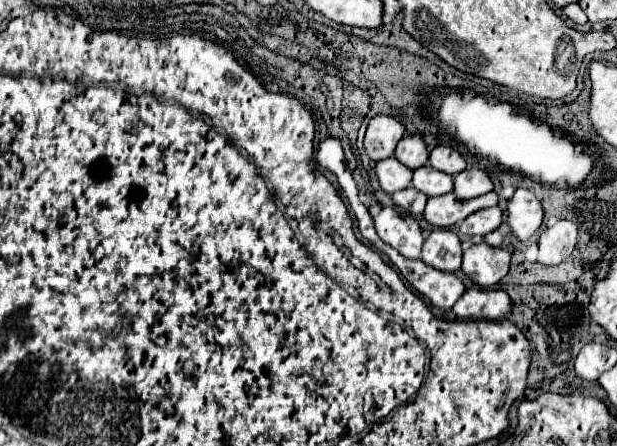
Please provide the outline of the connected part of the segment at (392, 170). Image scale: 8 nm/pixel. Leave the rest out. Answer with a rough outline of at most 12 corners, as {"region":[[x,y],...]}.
{"region":[[395,156],[377,162],[377,178],[387,194],[411,184],[409,170]]}

